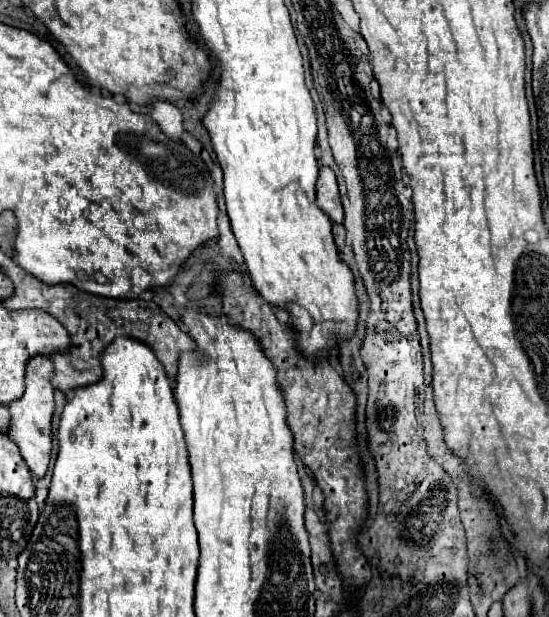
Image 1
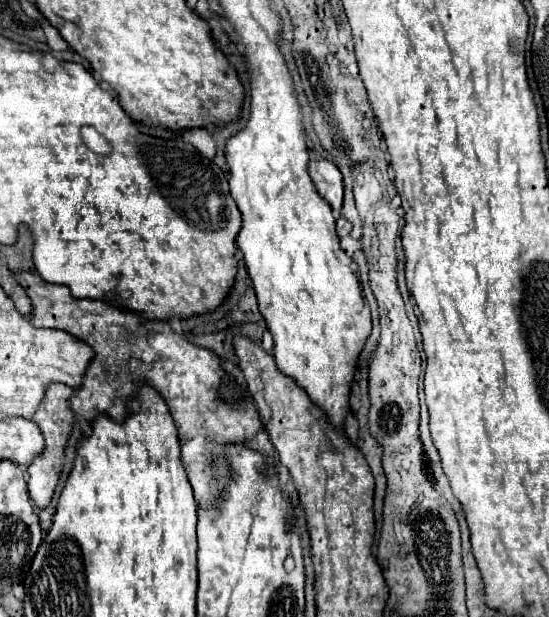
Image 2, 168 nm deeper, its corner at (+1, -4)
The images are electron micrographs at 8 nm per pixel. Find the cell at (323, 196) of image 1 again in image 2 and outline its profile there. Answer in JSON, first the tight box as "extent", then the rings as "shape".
{"extent":[309,158,343,218],"shape":[[[311,158],[309,176],[317,192],[331,204],[333,214],[337,218],[341,212],[341,204],[343,204],[343,176],[339,168],[327,158]]]}

